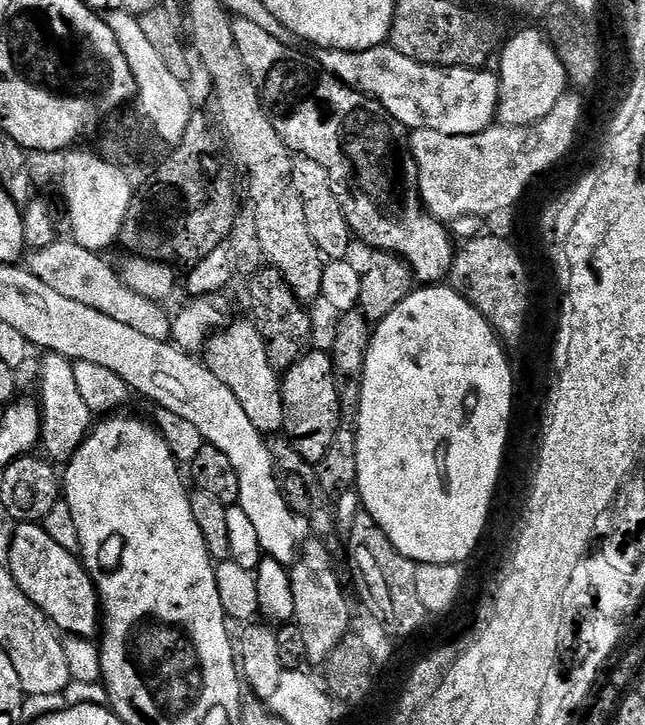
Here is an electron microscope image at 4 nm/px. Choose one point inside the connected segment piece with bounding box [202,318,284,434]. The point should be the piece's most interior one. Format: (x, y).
(235, 354)

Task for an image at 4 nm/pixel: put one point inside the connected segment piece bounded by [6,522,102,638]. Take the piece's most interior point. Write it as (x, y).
(55, 580)

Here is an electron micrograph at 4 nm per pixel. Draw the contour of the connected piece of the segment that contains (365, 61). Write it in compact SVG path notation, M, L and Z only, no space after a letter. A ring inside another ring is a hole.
M390 46L371 48L365 52L343 52L342 50L320 50L315 53L315 63L331 76L337 76L343 84L355 86L361 92L371 96L382 105L395 123L404 125L405 129L438 130L447 136L469 136L485 132L493 127L497 119L496 107L500 105L500 77L495 71L478 68L436 68L432 64L419 64L406 54L398 54Z

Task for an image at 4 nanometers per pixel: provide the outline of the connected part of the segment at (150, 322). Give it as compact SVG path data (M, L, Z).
M57 239L45 249L29 251L26 256L26 267L33 272L46 286L58 290L62 298L74 298L74 302L82 302L82 306L90 306L90 310L98 310L102 314L110 314L117 322L122 322L132 329L146 334L146 338L168 340L172 334L172 316L164 313L159 303L147 300L142 294L130 290L115 267L104 261L103 255L78 246L71 239Z

